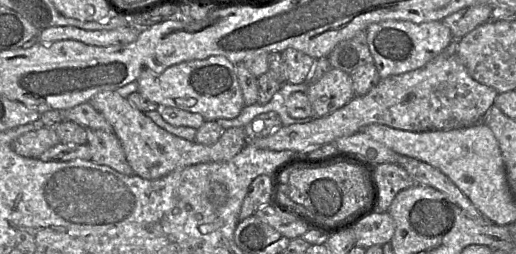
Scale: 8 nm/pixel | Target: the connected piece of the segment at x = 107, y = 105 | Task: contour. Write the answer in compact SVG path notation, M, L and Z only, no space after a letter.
M116 91L98 93L91 98L89 104L112 126L134 174L144 179L157 180L175 170L196 164L227 162L247 144L243 127L231 127L224 130L220 139L211 146L176 137L158 127L149 117L135 108L127 98L123 98Z

